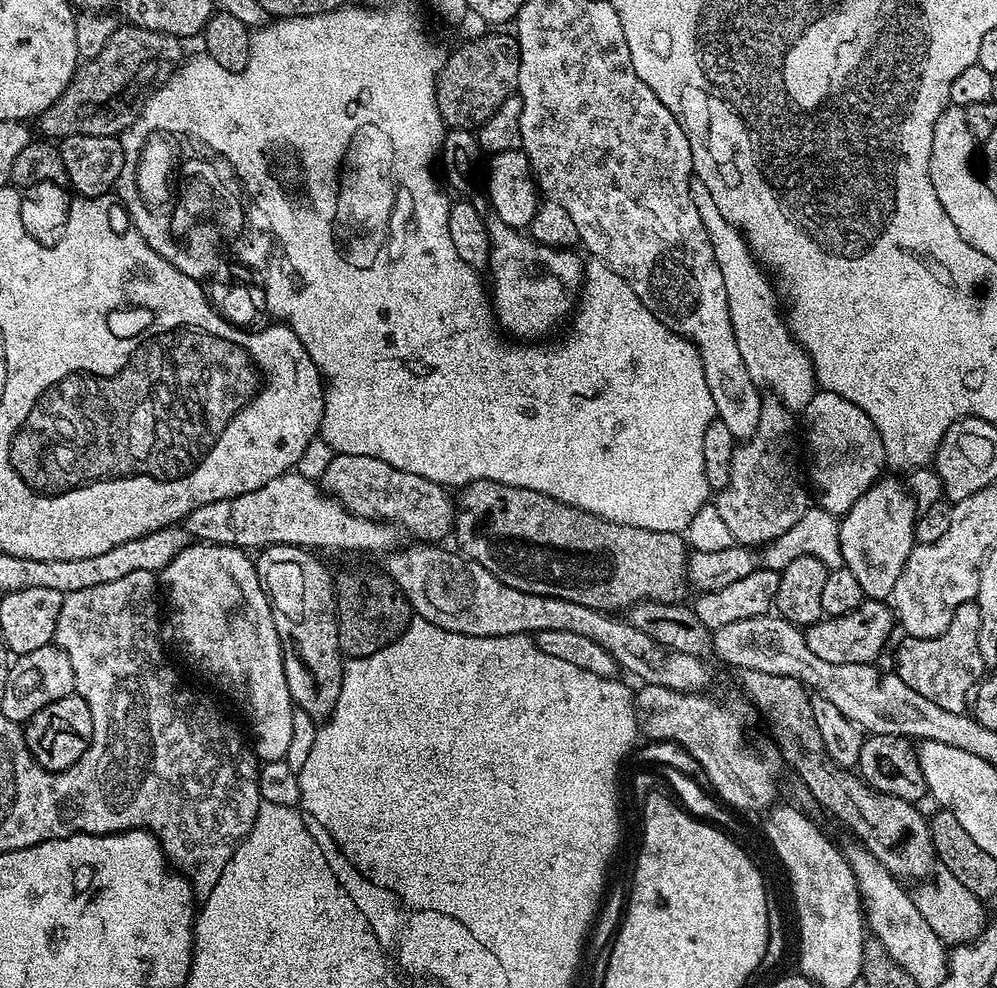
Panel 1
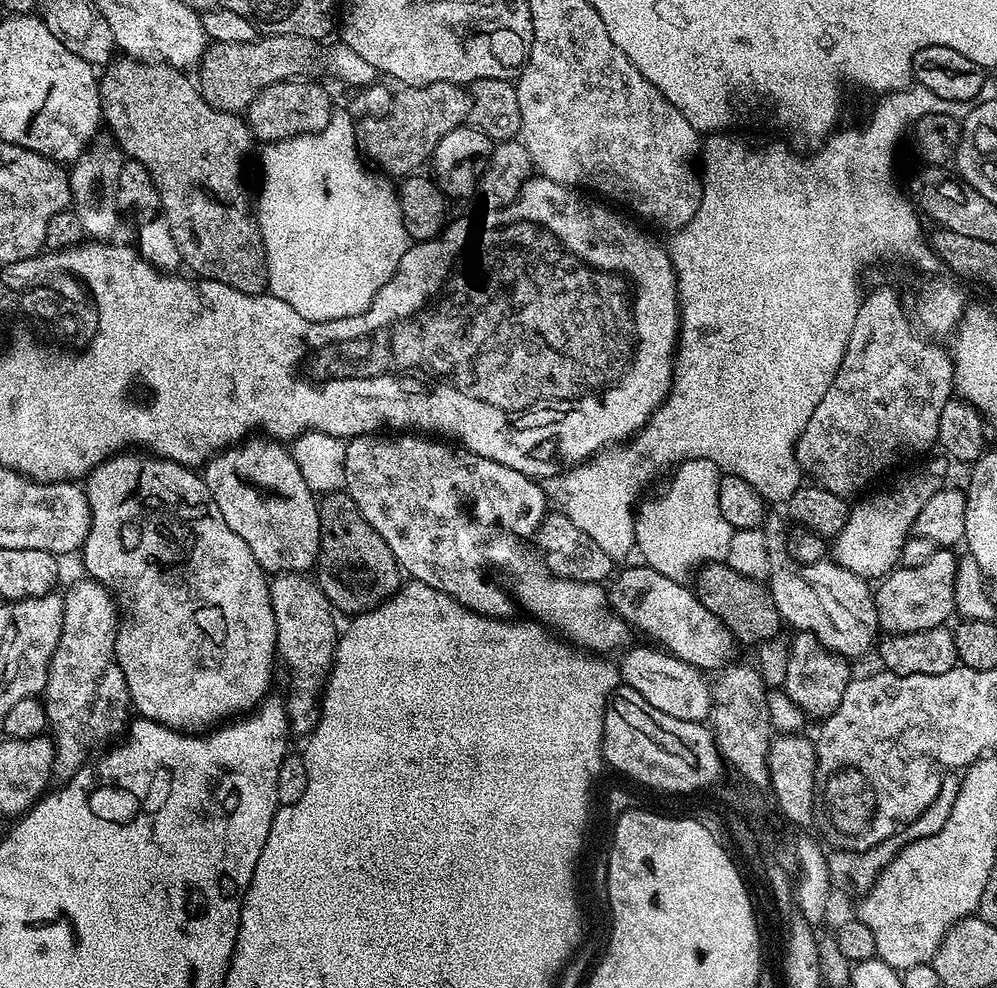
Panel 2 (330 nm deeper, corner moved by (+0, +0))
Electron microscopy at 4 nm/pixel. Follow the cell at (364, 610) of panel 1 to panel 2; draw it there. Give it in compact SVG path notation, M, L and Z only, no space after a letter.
M346 490L326 492L318 500L318 518L320 519L320 553L316 559L314 579L326 594L337 613L349 612L352 618L362 612L374 610L380 604L385 604L389 598L395 596L402 587L402 569L400 563L394 558L390 546L382 542L382 534L362 518L354 498Z

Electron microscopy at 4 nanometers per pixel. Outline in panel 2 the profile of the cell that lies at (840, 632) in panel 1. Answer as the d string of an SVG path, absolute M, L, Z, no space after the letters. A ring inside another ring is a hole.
M937 547L934 558L922 566L913 568L897 567L879 581L880 589L874 592L878 625L885 633L921 632L939 628L944 619L953 615L954 582L958 556L951 547ZM955 553L955 554L954 554Z

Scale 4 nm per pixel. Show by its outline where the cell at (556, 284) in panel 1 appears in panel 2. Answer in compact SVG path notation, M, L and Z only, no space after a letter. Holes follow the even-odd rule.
M542 175L528 179L514 203L505 208L485 211L485 216L477 220L456 220L453 224L451 221L442 237L413 243L406 254L402 254L397 272L376 292L372 306L362 314L337 320L307 320L298 314L298 310L294 310L294 306L286 306L286 302L276 296L242 294L213 280L201 279L200 285L195 288L190 281L183 280L180 274L161 271L145 260L135 247L127 248L124 244L84 242L76 246L76 256L72 256L72 260L76 260L76 268L80 268L80 272L88 272L88 276L92 276L96 292L104 292L104 308L100 308L104 316L116 316L116 312L120 312L120 316L144 316L144 324L148 324L144 332L148 332L148 336L144 336L144 332L116 332L116 336L124 336L124 340L132 336L132 340L144 340L144 344L152 344L152 348L160 348L160 344L168 344L168 340L176 336L176 352L164 352L164 360L168 360L168 400L180 400L180 404L184 404L184 408L188 408L188 412L200 420L200 424L196 424L196 436L188 440L188 444L196 448L196 452L192 452L192 466L203 465L213 454L229 446L239 445L245 437L257 430L273 440L291 442L306 431L351 438L375 433L383 429L380 428L383 424L389 424L392 430L419 430L424 434L439 434L453 441L461 440L456 442L467 451L494 462L502 462L502 466L510 466L510 470L518 470L533 478L551 478L560 475L562 469L575 468L577 464L591 460L597 452L609 446L619 445L635 437L648 423L649 418L659 410L660 403L668 396L672 382L672 362L680 334L676 271L672 268L667 247L656 240L648 240L646 233L639 232L618 213L607 212L602 205L591 204L580 196L583 195L579 191L547 180ZM564 308L566 316L570 314L570 320L566 318L566 322L576 324L574 328L566 328L568 332L562 332L560 324L560 314Z

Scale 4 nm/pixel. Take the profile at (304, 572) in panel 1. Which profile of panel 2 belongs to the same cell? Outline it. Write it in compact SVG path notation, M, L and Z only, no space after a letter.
M253 435L239 446L229 446L215 453L203 465L202 475L214 502L218 502L218 510L222 510L222 518L226 518L226 526L230 526L230 530L250 546L250 554L254 554L265 573L307 573L315 569L320 553L318 500L310 486L306 486L302 470L298 470L298 462L294 462L291 451L281 441Z

